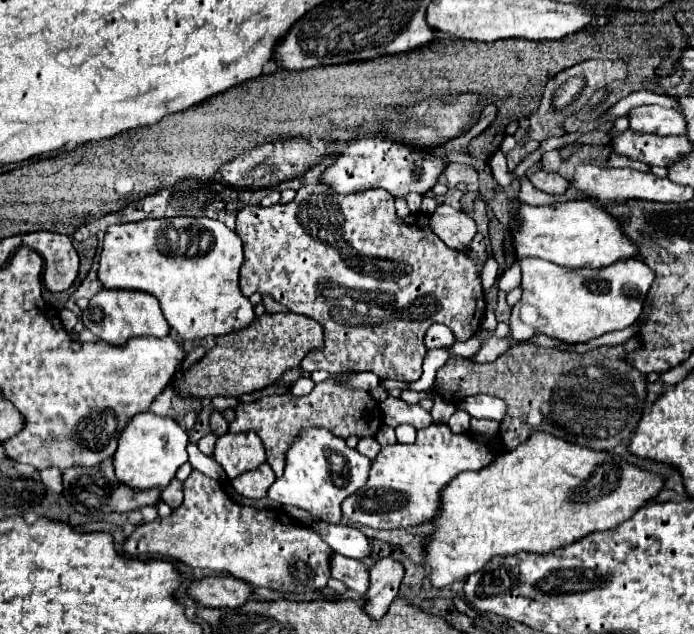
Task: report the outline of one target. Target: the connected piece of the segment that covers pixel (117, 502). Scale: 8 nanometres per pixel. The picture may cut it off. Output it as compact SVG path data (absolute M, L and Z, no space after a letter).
M110 461L98 463L96 467L70 467L64 471L64 497L68 499L68 503L84 515L92 515L92 513L122 513L122 511L134 511L138 507L144 505L156 505L160 501L160 489L152 487L152 489L132 489L126 487L124 483L120 483L116 479L114 473L114 465Z

